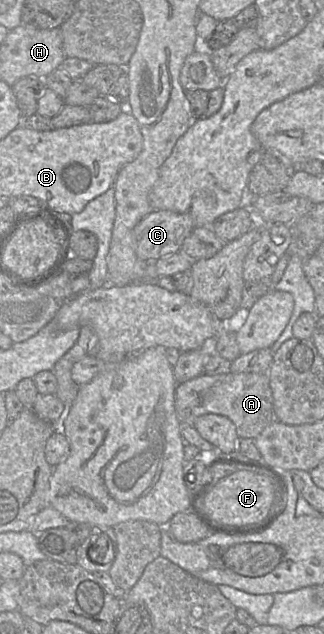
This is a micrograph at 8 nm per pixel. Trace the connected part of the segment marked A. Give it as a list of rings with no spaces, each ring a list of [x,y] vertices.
[[[230,372],[220,375],[203,373],[178,383],[175,390],[175,410],[179,421],[189,425],[205,414],[226,416],[235,425],[240,438],[250,439],[255,439],[275,419],[268,374],[260,373]]]

